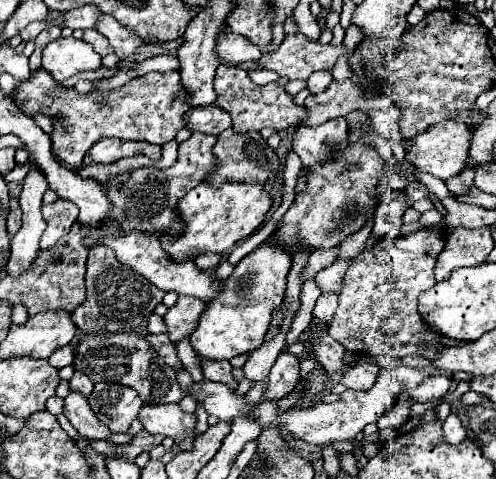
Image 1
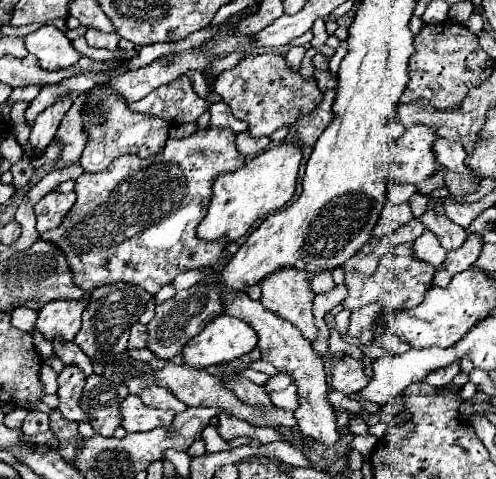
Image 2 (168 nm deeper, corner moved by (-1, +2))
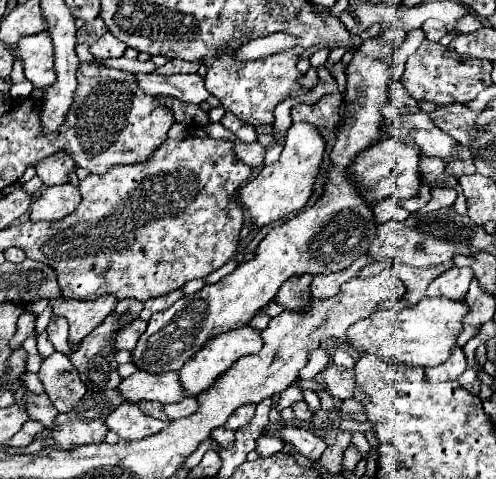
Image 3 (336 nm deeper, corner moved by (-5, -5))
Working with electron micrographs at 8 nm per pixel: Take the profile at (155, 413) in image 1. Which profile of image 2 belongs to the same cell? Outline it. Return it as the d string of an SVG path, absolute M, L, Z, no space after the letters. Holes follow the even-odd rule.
M128 395L122 405L122 427L128 431L128 433L134 433L134 431L152 431L152 429L166 429L166 431L174 431L172 429L172 417L174 413L170 411L164 411L164 409L152 409L152 407L146 407L142 403L140 397L134 397L134 395Z

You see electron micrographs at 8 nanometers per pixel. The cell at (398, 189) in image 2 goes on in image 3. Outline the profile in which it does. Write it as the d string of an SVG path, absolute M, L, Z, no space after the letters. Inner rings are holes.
M384 198L384 200L376 202L376 204L372 206L372 212L374 212L374 220L376 220L378 224L388 222L388 220L404 220L404 216L408 214L408 212L402 208L400 200L396 200L396 198Z

